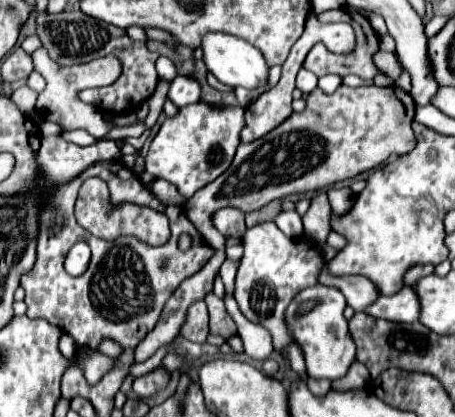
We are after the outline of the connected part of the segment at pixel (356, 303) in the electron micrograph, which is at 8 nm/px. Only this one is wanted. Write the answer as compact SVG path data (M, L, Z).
M323 270L321 276L319 276L319 282L321 282L321 284L327 284L327 286L339 288L339 290L343 292L343 296L347 298L349 306L351 306L355 312L361 312L361 310L369 308L369 306L379 298L377 286L375 286L369 278L363 278L363 276L329 278L327 270Z

